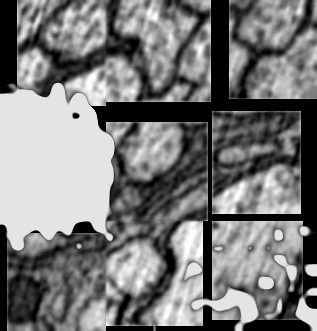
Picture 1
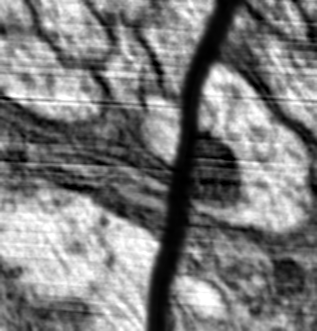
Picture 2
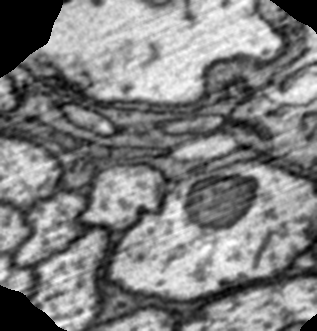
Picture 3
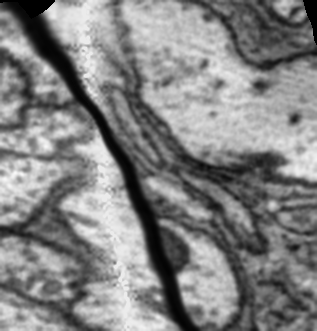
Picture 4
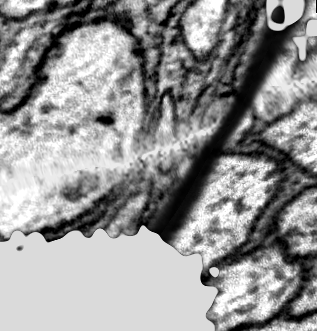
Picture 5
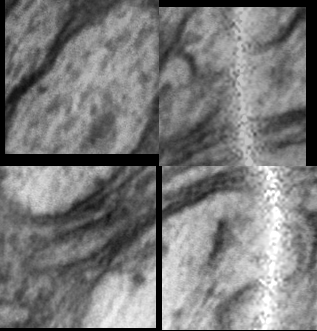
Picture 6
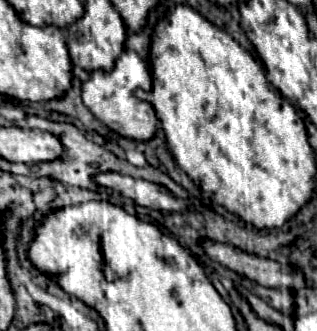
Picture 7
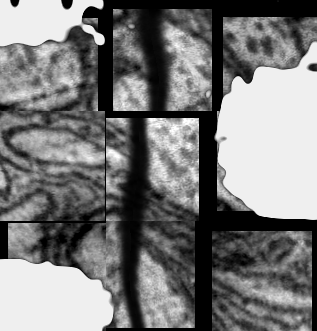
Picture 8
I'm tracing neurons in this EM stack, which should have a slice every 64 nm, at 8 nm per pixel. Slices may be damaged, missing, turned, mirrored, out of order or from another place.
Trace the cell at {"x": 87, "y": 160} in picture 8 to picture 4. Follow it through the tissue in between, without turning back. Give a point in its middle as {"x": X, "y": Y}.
{"x": 60, "y": 22}

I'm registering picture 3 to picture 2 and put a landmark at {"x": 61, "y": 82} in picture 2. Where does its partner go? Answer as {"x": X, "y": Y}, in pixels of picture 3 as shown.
{"x": 14, "y": 176}

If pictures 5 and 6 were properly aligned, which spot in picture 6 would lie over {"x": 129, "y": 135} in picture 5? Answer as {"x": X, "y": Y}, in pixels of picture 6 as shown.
{"x": 209, "y": 205}

